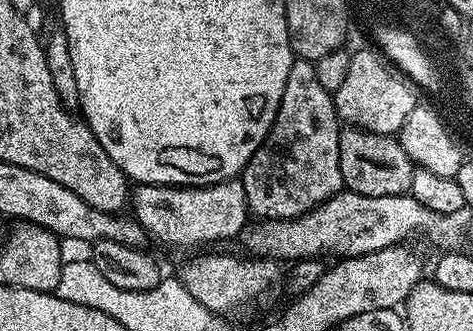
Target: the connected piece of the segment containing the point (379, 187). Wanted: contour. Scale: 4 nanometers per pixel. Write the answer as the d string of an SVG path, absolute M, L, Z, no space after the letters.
M344 127L340 130L340 170L344 189L358 195L382 197L408 193L412 161L395 136L386 133L371 133L365 129Z

